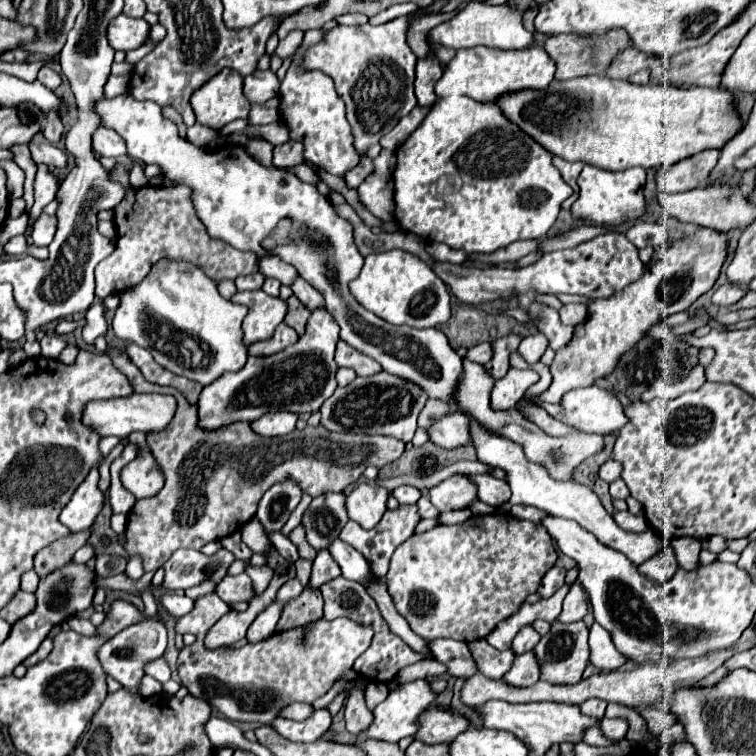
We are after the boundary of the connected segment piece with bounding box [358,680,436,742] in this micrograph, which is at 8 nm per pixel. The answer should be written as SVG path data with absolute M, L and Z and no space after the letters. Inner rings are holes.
M416 680L410 684L402 684L398 690L390 692L390 696L380 702L372 714L374 720L372 724L358 736L358 742L366 742L366 740L384 740L384 742L398 742L406 736L414 736L414 720L418 718L420 712L424 712L432 702L436 700L436 694L430 690L430 684L426 680Z

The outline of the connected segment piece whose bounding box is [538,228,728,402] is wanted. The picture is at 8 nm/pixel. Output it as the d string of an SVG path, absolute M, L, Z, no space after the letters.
M700 228L698 232L694 232L690 236L682 236L672 246L656 248L652 260L646 264L644 274L636 282L628 284L622 292L616 292L610 298L598 298L588 304L588 318L576 326L572 344L556 352L554 362L550 364L550 372L554 376L552 386L538 400L540 402L558 402L558 400L562 400L562 396L566 392L570 392L578 386L590 386L590 384L594 384L594 380L608 376L614 370L614 364L618 364L618 356L626 348L632 348L642 336L646 336L646 330L660 320L662 312L666 312L668 308L672 308L676 304L678 304L678 312L684 312L686 308L690 308L690 304L694 300L698 300L704 292L708 292L714 286L714 282L720 276L720 268L726 260L726 254L728 254L726 234L710 230L710 228Z

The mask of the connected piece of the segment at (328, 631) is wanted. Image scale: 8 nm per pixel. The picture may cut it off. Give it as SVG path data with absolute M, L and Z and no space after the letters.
M210 592L206 596L200 596L194 600L194 610L190 614L186 614L184 618L180 618L176 622L176 632L181 634L194 634L196 642L192 646L186 646L180 650L178 656L178 676L184 688L188 688L188 692L194 698L206 700L208 704L212 704L214 708L218 708L228 720L236 720L236 722L258 722L258 724L272 724L278 718L278 712L290 704L290 702L300 702L300 700L316 700L320 696L324 696L332 684L336 682L336 678L350 670L352 664L356 662L356 658L370 646L372 642L372 628L362 626L362 624L354 624L352 620L346 618L338 618L332 622L326 622L324 618L316 624L310 626L310 632L306 634L302 628L296 630L288 630L288 632L280 632L270 636L268 640L256 642L256 644L246 644L238 650L224 650L224 648L216 648L216 650L208 650L204 648L202 640L206 636L206 632L228 612L228 604L224 600L218 598L216 592Z

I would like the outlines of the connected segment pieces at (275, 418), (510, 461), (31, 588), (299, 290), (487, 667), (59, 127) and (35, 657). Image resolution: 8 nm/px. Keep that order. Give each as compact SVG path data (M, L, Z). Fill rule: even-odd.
M268 412L266 416L260 416L258 420L254 420L250 424L252 432L256 432L258 436L282 436L282 434L290 434L290 430L294 430L298 416L294 416L292 412Z
M470 418L470 438L472 438L472 446L476 448L478 462L494 468L501 468L506 472L506 482L512 486L512 498L510 498L510 502L506 502L502 506L504 512L508 512L510 506L514 506L514 504L528 504L528 506L536 506L536 508L540 508L548 514L570 518L570 520L578 522L584 530L594 534L600 544L624 554L634 566L640 566L642 562L652 558L662 548L662 542L658 540L658 536L654 536L652 530L646 530L646 532L640 532L640 534L622 530L612 520L612 516L604 510L598 496L588 486L582 486L582 484L576 484L576 482L566 484L566 482L558 482L558 480L550 478L545 468L538 464L530 464L526 460L520 444L508 440L502 434L486 430L474 418Z
M30 570L21 577L21 590L34 593L39 584L39 576L34 570Z
M296 278L290 288L292 288L292 292L296 294L296 298L298 298L302 304L306 304L306 308L314 310L314 308L318 308L318 306L324 306L322 294L318 294L306 280Z
M474 640L468 644L470 648L470 654L478 666L478 670L488 676L488 678L494 678L494 680L500 680L508 670L510 670L510 664L514 660L514 652L510 650L496 650L492 648L486 640Z
M50 110L50 112L46 114L46 126L44 126L44 130L42 130L44 138L46 138L48 142L56 144L56 142L62 138L62 132L64 132L64 124L62 124L58 112L56 112L56 110Z
M48 636L42 644L40 644L40 648L32 654L32 656L28 656L22 664L26 666L26 668L30 668L30 666L34 666L34 664L38 664L40 660L44 660L48 654L50 654L50 650L52 650L52 636Z

